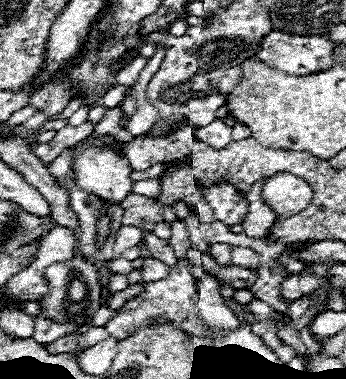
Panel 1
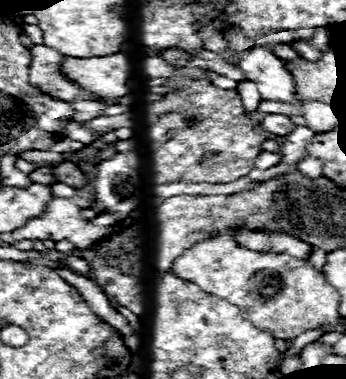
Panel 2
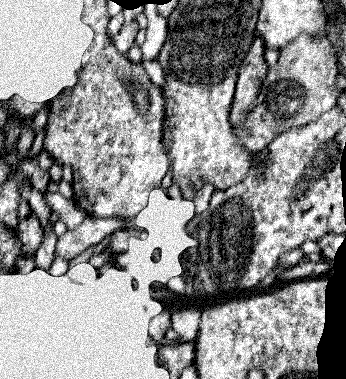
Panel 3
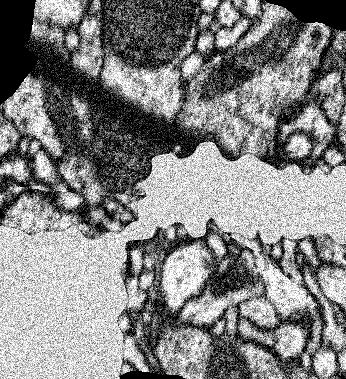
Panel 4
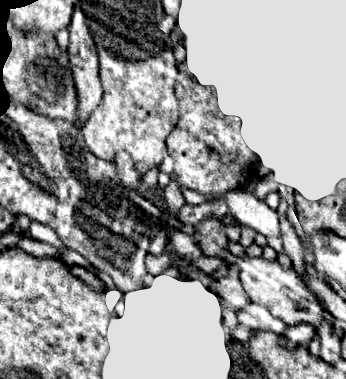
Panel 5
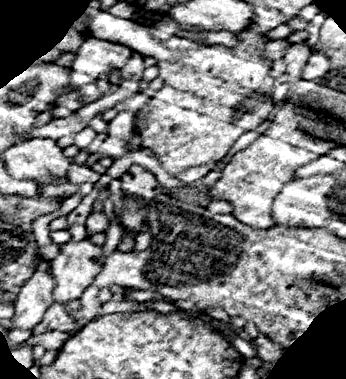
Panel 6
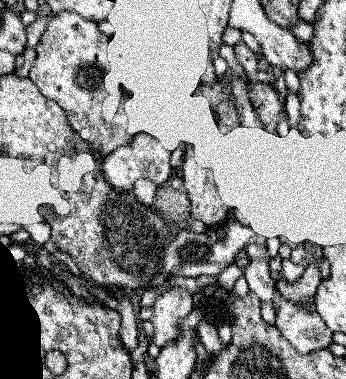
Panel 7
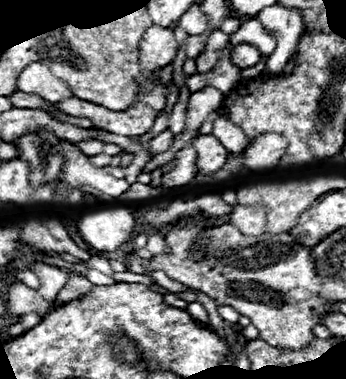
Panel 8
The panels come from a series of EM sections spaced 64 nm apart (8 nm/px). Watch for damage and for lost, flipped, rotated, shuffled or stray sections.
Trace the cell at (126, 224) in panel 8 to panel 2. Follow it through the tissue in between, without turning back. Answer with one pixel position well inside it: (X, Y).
(10, 206)

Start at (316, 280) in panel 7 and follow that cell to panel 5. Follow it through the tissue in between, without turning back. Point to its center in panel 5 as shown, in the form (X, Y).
(277, 288)

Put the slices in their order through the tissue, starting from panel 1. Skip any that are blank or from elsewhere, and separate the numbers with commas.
1, 8, 4, 5, 3, 6, 2, 7

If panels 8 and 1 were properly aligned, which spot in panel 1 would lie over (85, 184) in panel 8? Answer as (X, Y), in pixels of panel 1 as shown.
(104, 250)

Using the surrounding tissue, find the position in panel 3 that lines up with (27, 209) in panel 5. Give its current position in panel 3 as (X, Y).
(302, 232)

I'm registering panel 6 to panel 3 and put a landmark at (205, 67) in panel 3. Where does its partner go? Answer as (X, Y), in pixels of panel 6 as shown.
(321, 123)

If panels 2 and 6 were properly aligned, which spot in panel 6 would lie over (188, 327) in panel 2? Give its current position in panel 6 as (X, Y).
(306, 268)

